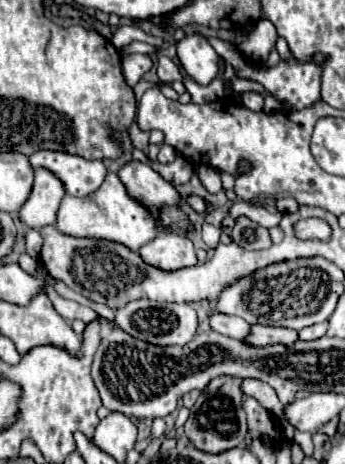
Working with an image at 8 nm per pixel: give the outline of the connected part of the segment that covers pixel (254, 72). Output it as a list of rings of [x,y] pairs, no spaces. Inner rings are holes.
[[[207,36],[207,42],[215,48],[215,52],[229,64],[235,66],[235,74],[239,78],[253,78],[257,82],[261,82],[269,94],[273,94],[277,100],[285,100],[289,102],[295,110],[301,110],[301,108],[309,108],[309,104],[317,104],[321,100],[321,60],[323,56],[317,56],[315,62],[307,62],[307,64],[301,64],[301,62],[295,62],[293,58],[289,58],[287,62],[279,62],[277,66],[273,68],[265,68],[265,66],[259,66],[259,64],[251,64],[243,58],[243,54],[239,54],[229,42],[223,42],[219,38],[213,38],[213,36]]]

